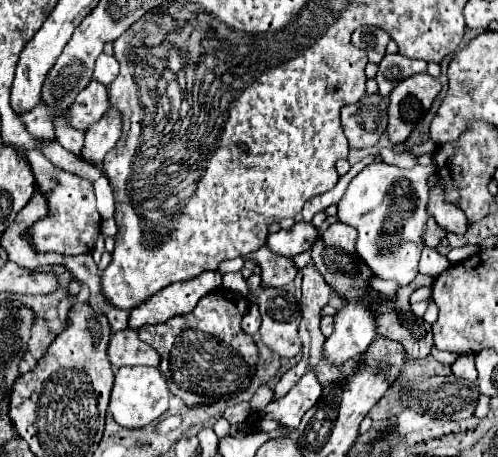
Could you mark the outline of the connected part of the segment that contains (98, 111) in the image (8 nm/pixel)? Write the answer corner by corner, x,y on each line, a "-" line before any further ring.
94,80
94,82
90,82
90,86
86,86
86,90
82,90
78,94
74,104
70,106
70,110
68,110
70,124
78,130
86,130
86,126
90,126
98,118
102,118
102,112
106,112
106,108
108,108
106,86
102,86
100,82

